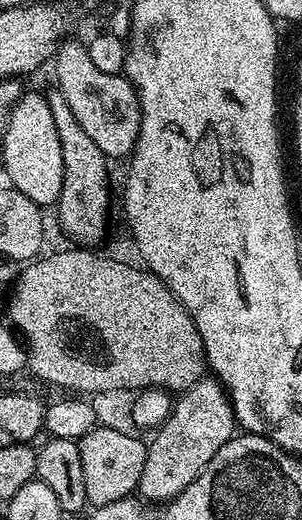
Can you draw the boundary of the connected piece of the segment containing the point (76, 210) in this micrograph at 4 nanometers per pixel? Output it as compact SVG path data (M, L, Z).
M56 89L45 91L48 104L52 108L52 120L56 120L56 132L60 136L60 152L64 155L64 184L56 203L58 226L71 238L71 243L82 248L94 248L106 234L110 222L110 170L108 159L100 147L88 137L88 132L80 128L68 100Z

